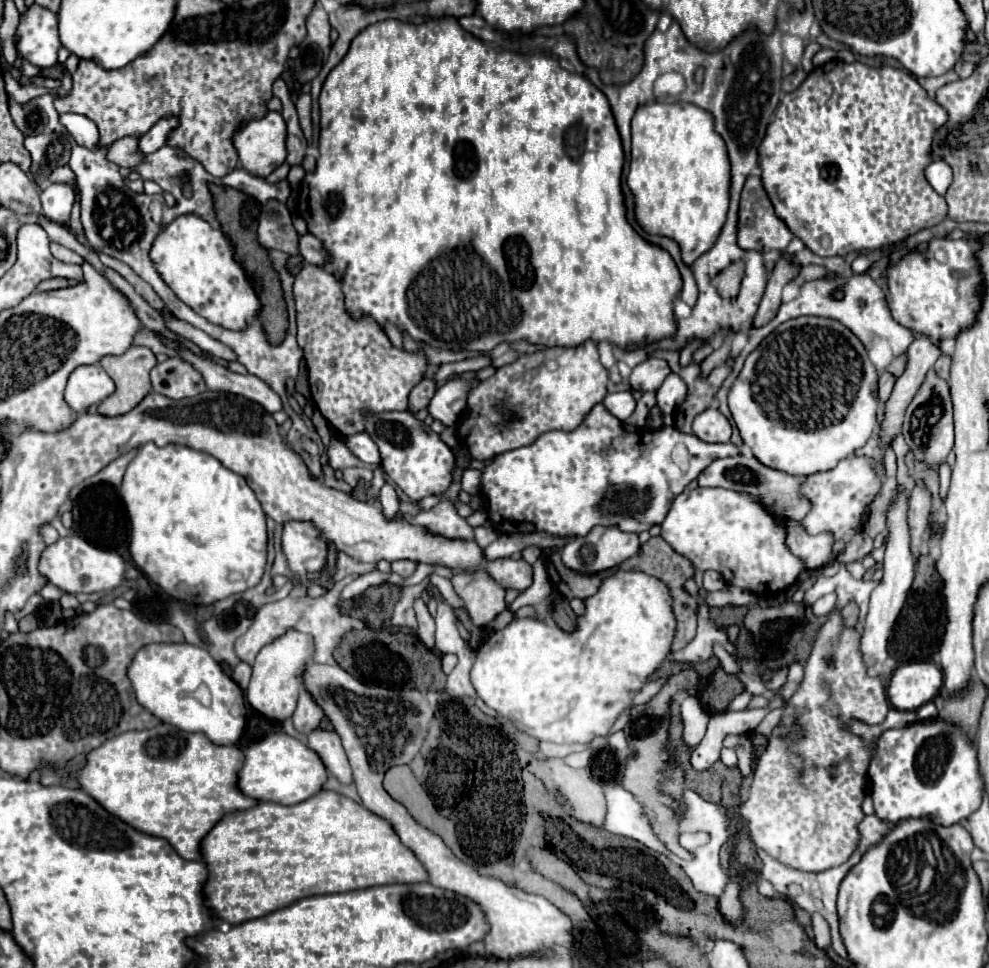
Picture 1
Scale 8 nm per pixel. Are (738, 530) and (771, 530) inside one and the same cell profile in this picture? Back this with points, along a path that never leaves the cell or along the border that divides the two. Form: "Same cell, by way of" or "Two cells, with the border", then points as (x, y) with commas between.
Same cell, by way of (764, 533)

